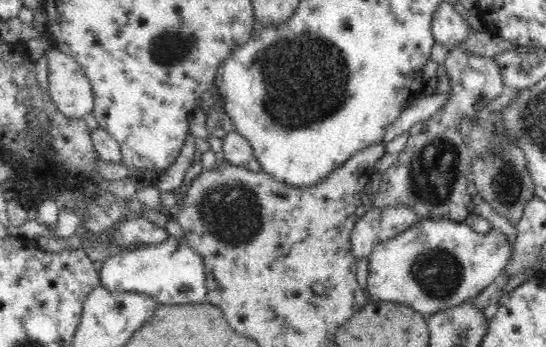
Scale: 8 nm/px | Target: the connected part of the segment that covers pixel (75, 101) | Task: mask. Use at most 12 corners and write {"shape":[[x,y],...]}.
{"shape":[[52,48],[47,93],[64,116],[92,113],[82,66]]}

